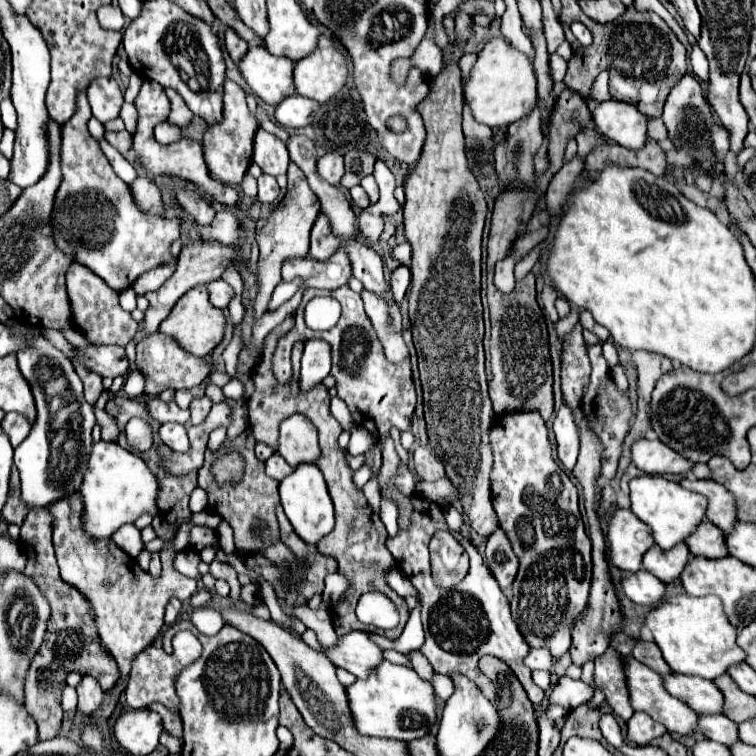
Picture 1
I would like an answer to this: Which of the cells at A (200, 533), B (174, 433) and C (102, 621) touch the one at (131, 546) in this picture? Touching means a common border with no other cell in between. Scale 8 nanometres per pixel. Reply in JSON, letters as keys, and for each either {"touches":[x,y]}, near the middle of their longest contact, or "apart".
{"A":"apart","B":"apart","C":{"touches":[122,549]}}

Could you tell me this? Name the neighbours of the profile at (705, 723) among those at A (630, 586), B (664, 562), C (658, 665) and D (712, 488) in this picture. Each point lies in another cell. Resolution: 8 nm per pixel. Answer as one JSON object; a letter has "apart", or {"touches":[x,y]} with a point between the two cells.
{"A":"apart","B":"apart","C":"apart","D":"apart"}

